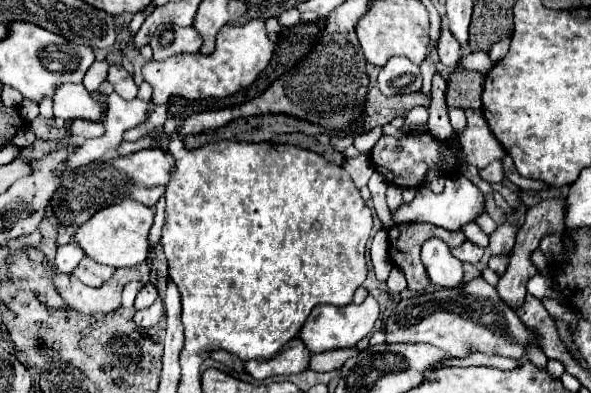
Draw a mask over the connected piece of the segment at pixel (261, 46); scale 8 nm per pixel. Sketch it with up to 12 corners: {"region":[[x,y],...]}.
{"region":[[264,20],[224,26],[212,54],[142,66],[156,106],[224,98],[268,66]]}

